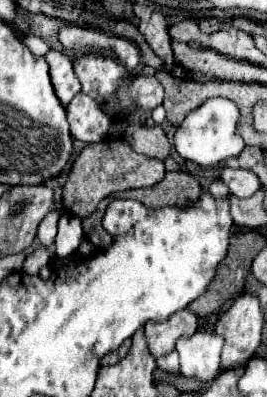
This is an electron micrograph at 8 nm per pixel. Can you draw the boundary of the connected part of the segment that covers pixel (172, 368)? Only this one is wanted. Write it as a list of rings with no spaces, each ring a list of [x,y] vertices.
[[[175,351],[157,359],[157,367],[167,373],[179,373],[179,355]]]

